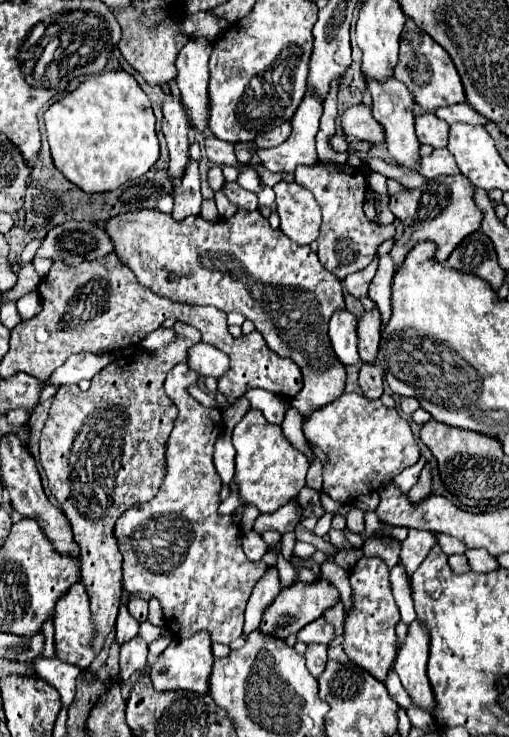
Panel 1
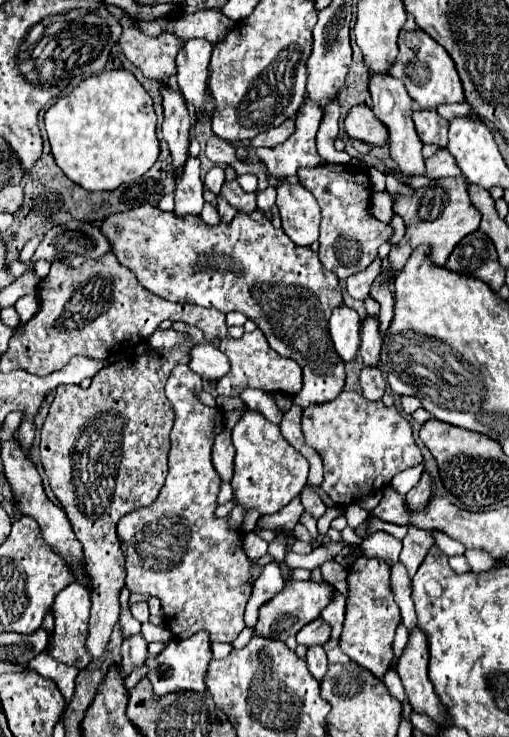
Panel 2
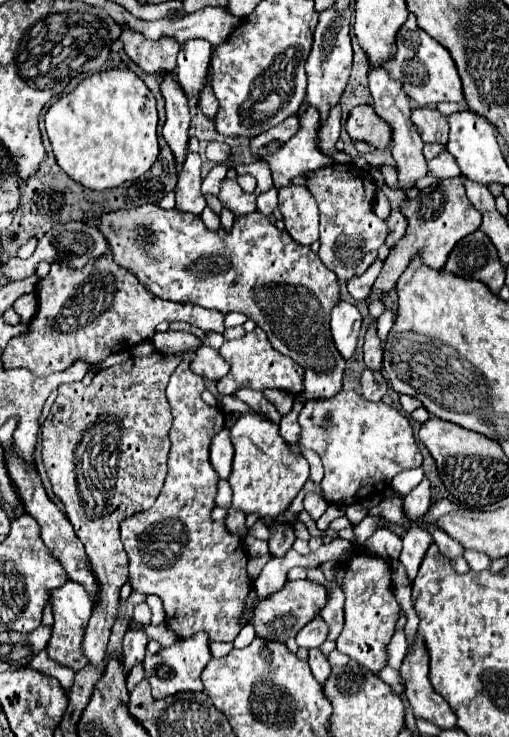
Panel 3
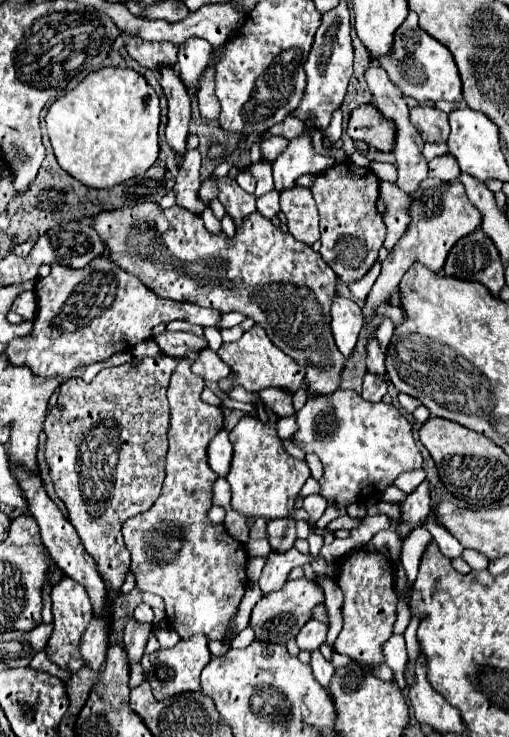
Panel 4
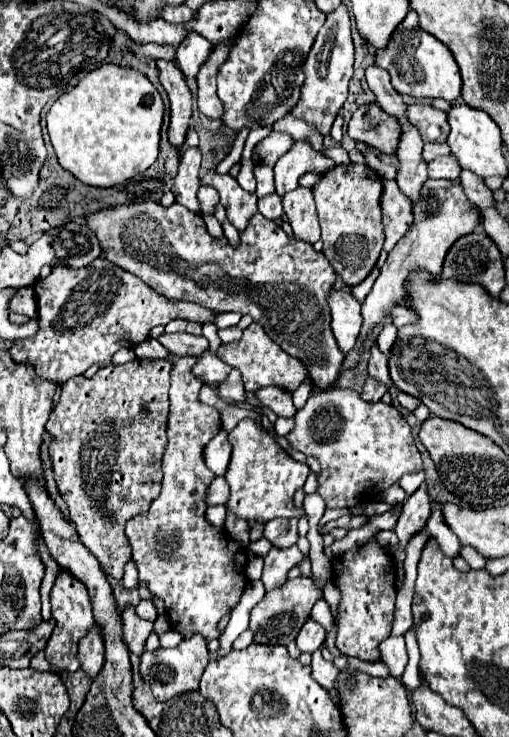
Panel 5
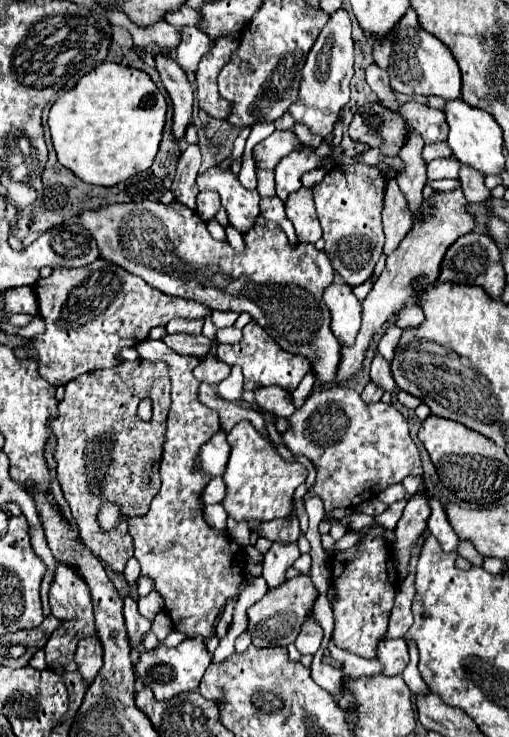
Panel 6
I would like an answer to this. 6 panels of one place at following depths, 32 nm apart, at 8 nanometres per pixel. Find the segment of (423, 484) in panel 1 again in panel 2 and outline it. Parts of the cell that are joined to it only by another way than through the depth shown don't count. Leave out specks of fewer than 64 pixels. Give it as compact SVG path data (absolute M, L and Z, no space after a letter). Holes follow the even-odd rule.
M424 470L420 482L406 494L406 502L408 502L408 506L416 512L416 510L420 510L420 508L426 506L426 502L430 500L430 496L432 496L432 492L430 492L430 476L428 476L428 472Z

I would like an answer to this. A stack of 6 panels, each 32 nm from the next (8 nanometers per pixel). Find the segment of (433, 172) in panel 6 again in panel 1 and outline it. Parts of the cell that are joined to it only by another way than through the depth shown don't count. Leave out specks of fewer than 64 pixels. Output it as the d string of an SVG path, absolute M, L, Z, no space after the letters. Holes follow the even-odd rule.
M434 150L430 156L422 156L420 158L420 168L418 174L422 174L424 178L436 178L440 174L458 174L460 170L456 168L454 158L450 156L450 152L444 150Z

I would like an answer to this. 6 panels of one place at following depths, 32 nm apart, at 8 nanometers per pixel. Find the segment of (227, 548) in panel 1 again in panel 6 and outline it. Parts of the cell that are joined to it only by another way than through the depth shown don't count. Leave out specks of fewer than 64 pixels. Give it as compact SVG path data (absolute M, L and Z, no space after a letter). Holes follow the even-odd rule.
M144 340L136 346L136 350L140 358L166 362L170 366L172 406L160 466L160 494L152 500L146 516L128 520L128 534L134 542L134 558L140 562L140 576L150 578L154 582L154 590L164 598L174 630L186 634L188 638L212 638L218 614L224 610L228 600L240 594L240 584L244 582L244 568L238 554L242 548L204 520L202 490L212 476L196 466L196 458L200 446L220 430L218 412L198 400L200 382L192 374L194 366L200 362L198 358L180 356L160 340Z

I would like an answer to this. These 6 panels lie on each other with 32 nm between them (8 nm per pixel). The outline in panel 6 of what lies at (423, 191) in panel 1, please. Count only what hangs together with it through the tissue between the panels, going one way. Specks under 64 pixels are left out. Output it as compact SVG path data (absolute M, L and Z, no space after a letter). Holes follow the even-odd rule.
M462 188L450 190L450 192L440 192L436 190L430 198L424 198L424 204L420 206L420 216L424 216L424 224L414 224L412 232L408 232L408 236L398 244L396 252L392 252L386 260L386 266L380 274L380 278L374 282L370 294L364 298L362 302L362 328L356 336L354 346L350 348L342 348L342 360L340 360L340 368L336 374L336 380L330 384L316 384L314 390L328 390L336 384L340 384L342 380L346 380L348 376L356 374L362 366L364 360L364 352L372 340L372 336L376 334L376 330L380 330L388 318L394 316L396 310L400 310L406 304L406 298L416 298L416 292L412 292L412 278L424 276L424 284L436 282L438 274L440 274L440 262L444 258L444 252L464 234L472 232L476 226L476 218L466 210L468 200L464 198Z

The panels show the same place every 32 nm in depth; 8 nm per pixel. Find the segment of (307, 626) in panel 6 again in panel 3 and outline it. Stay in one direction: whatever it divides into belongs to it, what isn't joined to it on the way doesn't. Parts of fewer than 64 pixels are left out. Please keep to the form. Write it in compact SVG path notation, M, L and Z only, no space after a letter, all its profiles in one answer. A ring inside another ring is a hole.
M314 618L300 630L300 634L296 636L296 642L298 646L304 646L304 648L316 648L326 638L328 638L328 624L322 618Z

